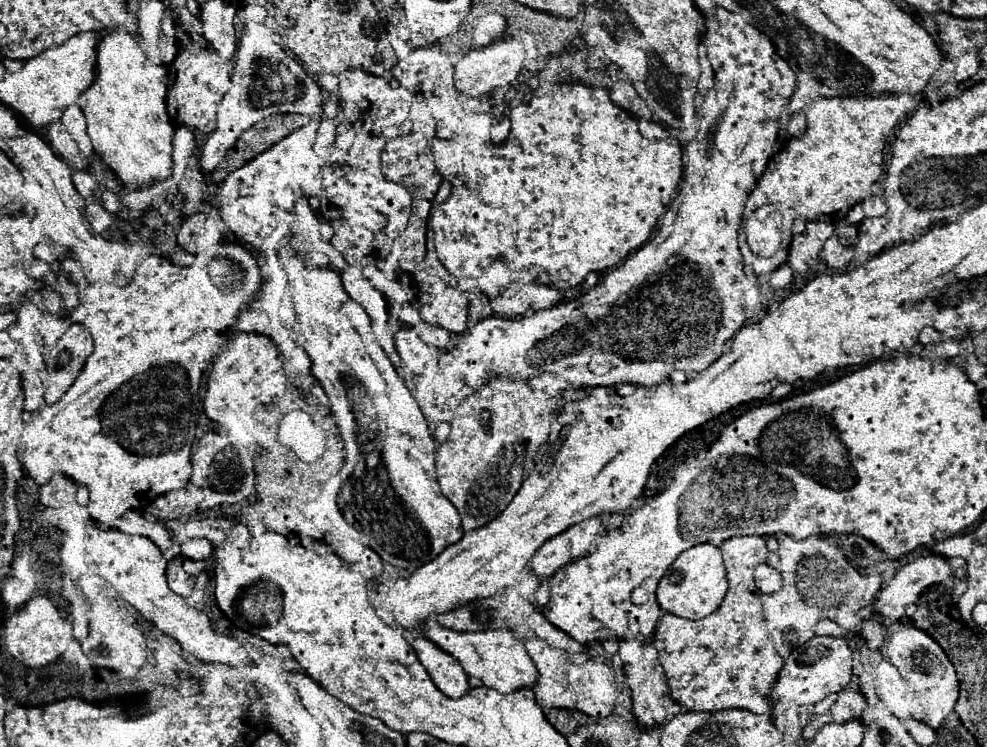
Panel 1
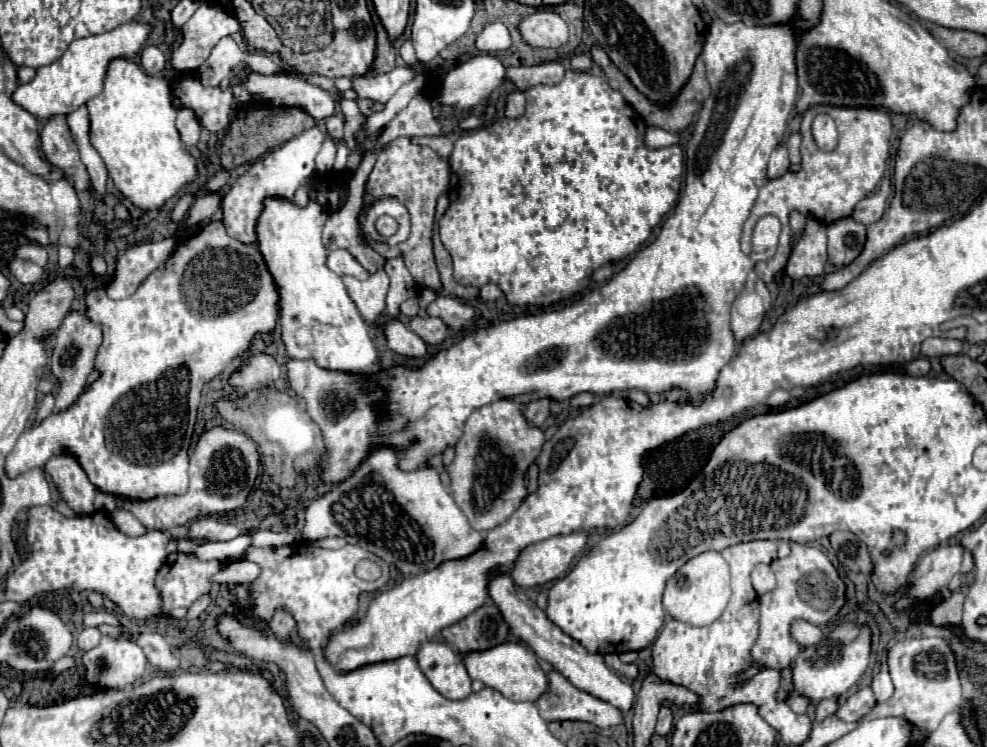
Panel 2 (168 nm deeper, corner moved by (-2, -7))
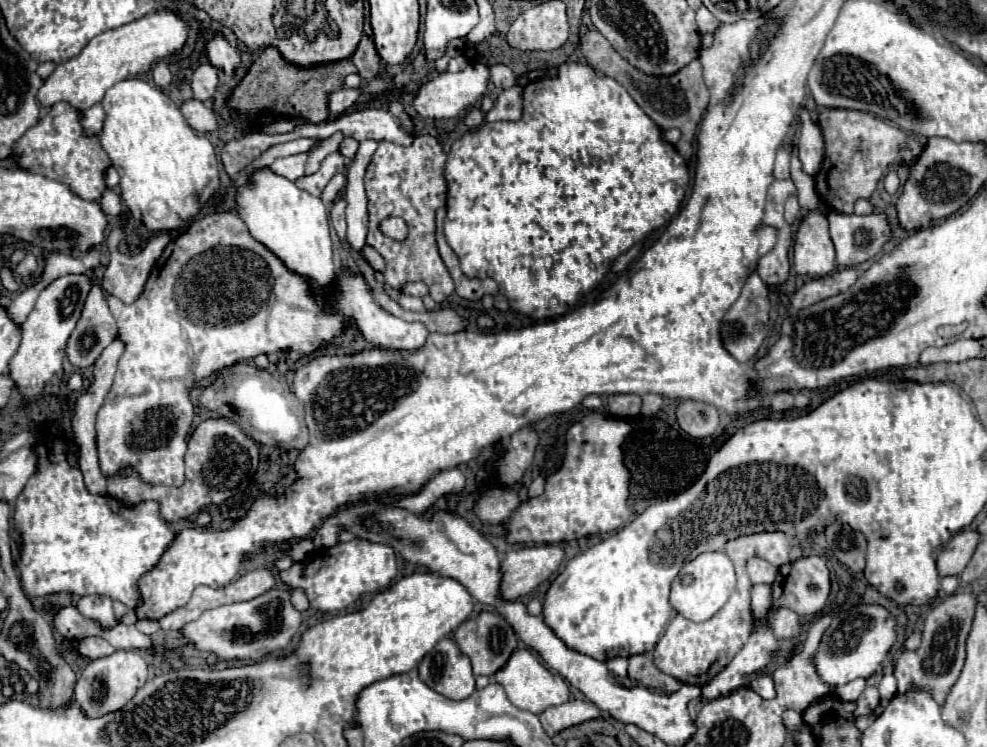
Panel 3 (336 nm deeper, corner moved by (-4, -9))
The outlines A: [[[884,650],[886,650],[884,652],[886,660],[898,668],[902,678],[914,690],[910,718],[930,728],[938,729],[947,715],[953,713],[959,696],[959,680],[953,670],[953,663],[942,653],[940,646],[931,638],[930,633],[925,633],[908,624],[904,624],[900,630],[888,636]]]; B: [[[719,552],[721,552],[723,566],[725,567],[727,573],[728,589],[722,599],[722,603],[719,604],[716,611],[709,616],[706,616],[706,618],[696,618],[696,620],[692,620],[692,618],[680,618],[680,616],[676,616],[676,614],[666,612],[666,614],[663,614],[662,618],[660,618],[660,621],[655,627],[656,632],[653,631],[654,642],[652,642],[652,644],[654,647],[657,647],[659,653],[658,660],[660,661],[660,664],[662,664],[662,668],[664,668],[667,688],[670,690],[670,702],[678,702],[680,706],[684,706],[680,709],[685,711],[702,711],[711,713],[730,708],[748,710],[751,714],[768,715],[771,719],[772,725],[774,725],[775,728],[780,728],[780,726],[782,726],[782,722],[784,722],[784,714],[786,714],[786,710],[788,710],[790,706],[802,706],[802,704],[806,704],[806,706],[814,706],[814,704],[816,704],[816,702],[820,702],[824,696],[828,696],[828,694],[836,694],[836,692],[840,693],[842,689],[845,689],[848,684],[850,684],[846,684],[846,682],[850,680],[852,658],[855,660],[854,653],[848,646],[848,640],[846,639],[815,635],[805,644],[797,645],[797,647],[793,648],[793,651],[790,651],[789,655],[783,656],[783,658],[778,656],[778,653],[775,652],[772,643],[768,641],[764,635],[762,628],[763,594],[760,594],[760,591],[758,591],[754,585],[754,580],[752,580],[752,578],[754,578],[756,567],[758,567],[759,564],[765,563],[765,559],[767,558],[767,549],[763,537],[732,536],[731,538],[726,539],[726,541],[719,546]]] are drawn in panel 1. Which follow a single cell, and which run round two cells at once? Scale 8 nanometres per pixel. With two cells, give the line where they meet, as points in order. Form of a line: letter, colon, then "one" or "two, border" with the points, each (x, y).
A: one
B: two, border (782, 658), (781, 668), (768, 690), (769, 716)

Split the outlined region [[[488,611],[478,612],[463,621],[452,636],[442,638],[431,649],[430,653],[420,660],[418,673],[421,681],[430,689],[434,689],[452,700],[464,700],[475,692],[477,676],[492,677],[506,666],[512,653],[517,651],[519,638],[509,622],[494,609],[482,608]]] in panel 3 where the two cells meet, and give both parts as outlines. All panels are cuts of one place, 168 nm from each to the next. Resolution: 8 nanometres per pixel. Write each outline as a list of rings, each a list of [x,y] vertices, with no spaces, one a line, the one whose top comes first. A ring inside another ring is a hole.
[[[482,608],[488,611],[478,612],[463,621],[453,632],[452,636],[462,653],[470,658],[473,673],[477,676],[492,677],[500,669],[506,666],[512,653],[517,651],[519,638],[513,631],[509,622],[502,615],[497,614],[494,609]]]
[[[451,636],[440,639],[420,660],[417,670],[421,681],[448,699],[464,700],[476,690],[470,658]]]

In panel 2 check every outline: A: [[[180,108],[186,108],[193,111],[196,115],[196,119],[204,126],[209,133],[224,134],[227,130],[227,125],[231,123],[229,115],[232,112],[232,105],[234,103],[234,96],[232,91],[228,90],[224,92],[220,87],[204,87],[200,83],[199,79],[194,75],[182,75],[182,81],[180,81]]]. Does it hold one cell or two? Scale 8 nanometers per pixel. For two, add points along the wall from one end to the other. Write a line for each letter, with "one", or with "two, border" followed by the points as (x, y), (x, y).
A: one

